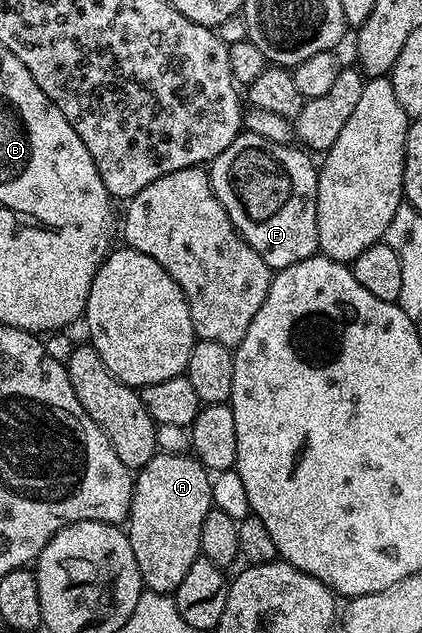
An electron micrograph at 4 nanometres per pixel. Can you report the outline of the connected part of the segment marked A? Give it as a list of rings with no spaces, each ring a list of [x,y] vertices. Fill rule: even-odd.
[[[158,451],[136,473],[133,482],[133,504],[127,517],[127,535],[131,550],[135,550],[135,562],[139,562],[141,583],[150,592],[176,593],[179,582],[187,574],[191,562],[201,555],[199,530],[203,530],[203,518],[213,507],[213,482],[211,473],[200,460],[192,455],[180,456],[177,452]]]

